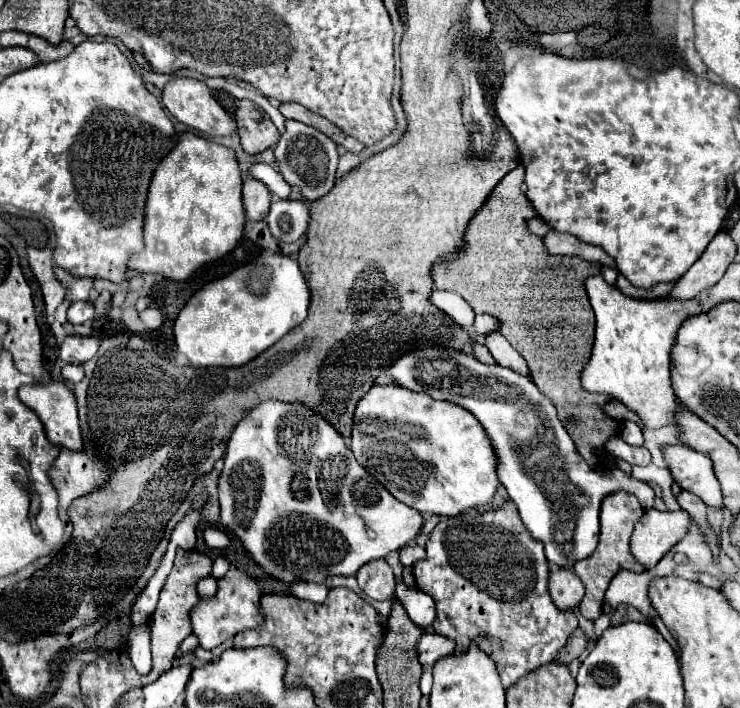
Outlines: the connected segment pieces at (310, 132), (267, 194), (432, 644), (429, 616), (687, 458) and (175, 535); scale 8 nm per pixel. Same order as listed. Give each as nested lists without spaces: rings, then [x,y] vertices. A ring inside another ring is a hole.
[[[286,120],[286,132],[280,136],[274,156],[278,160],[278,170],[290,186],[296,186],[306,200],[314,202],[320,196],[328,194],[336,182],[336,166],[338,166],[338,152],[332,138],[322,134],[318,128],[306,126],[296,120]]]
[[[248,178],[244,182],[244,210],[248,220],[264,220],[266,212],[270,212],[270,200],[272,200],[272,192],[254,178]]]
[[[424,634],[416,644],[416,652],[418,652],[418,662],[424,668],[432,668],[438,658],[444,658],[454,652],[454,642],[448,640],[446,636]]]
[[[398,582],[396,598],[402,602],[404,610],[416,626],[430,626],[434,622],[436,606],[428,594],[422,594],[418,588],[408,588],[406,584]]]
[[[662,444],[660,450],[672,474],[672,480],[678,482],[682,490],[696,494],[710,508],[716,508],[716,510],[724,508],[720,484],[718,484],[718,478],[714,476],[710,458],[706,454],[694,452],[678,444],[676,446]]]
[[[190,510],[184,520],[178,522],[178,526],[172,532],[172,538],[168,542],[168,550],[176,548],[194,548],[196,542],[196,528],[202,522],[202,510]]]

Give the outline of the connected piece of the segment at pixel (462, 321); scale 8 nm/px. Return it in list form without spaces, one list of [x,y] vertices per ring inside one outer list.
[[[436,290],[430,296],[432,304],[438,306],[442,312],[446,312],[456,324],[460,324],[462,328],[470,328],[474,322],[474,310],[468,306],[468,302],[454,294],[454,292],[446,292],[446,290]]]

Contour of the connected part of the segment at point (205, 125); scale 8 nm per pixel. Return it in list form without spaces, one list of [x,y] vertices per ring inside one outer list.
[[[174,78],[174,80],[170,80],[164,86],[162,102],[174,118],[178,118],[180,122],[184,122],[186,126],[190,126],[194,130],[204,132],[206,136],[216,136],[216,134],[218,136],[230,136],[230,134],[236,132],[236,124],[234,124],[230,113],[216,102],[208,86],[200,80],[192,80],[192,78]]]

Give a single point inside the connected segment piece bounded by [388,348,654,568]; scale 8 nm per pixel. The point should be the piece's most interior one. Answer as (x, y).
(558, 495)

